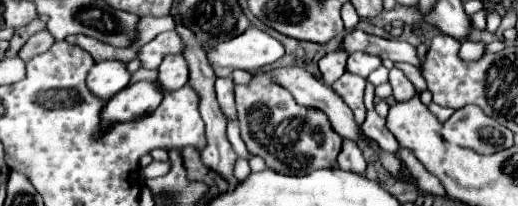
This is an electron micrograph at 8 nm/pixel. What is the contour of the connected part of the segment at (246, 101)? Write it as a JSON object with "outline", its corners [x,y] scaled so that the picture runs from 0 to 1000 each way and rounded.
{"outline":[[[496,364],[481,413],[461,413],[454,432],[454,500],[465,675],[481,743],[504,762],[519,820],[546,850],[593,850],[608,820],[651,811],[658,665],[643,636],[631,568],[612,529],[573,510],[562,451],[515,364]]]}

